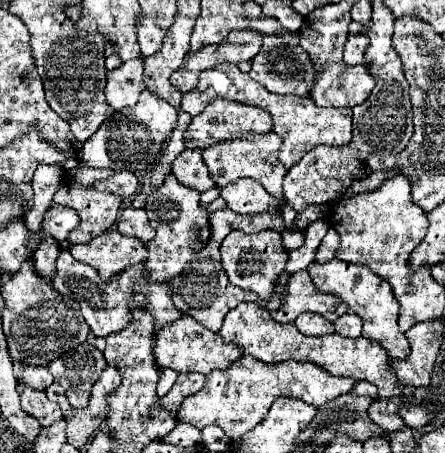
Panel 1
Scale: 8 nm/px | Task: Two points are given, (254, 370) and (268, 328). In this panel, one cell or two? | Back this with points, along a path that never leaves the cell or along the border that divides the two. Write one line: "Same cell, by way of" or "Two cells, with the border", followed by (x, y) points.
Two cells, with the border (244, 355), (253, 356), (253, 358), (261, 362), (272, 365), (289, 360), (310, 362), (319, 366), (319, 368), (328, 372), (331, 376), (336, 377)

